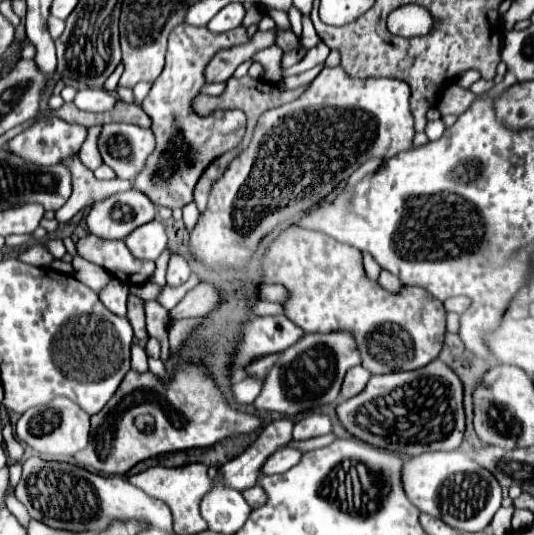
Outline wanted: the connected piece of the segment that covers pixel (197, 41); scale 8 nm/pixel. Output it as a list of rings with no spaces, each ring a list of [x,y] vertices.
[[[177,25],[169,35],[167,63],[153,89],[141,103],[143,111],[153,119],[153,133],[157,137],[157,147],[149,157],[145,169],[135,177],[133,187],[145,193],[155,205],[183,207],[193,201],[193,189],[205,167],[225,151],[233,149],[245,133],[245,115],[241,111],[215,111],[209,117],[197,117],[191,109],[191,99],[203,87],[203,71],[209,59],[233,45],[247,43],[243,27],[231,29],[227,33],[211,33],[207,27]]]

